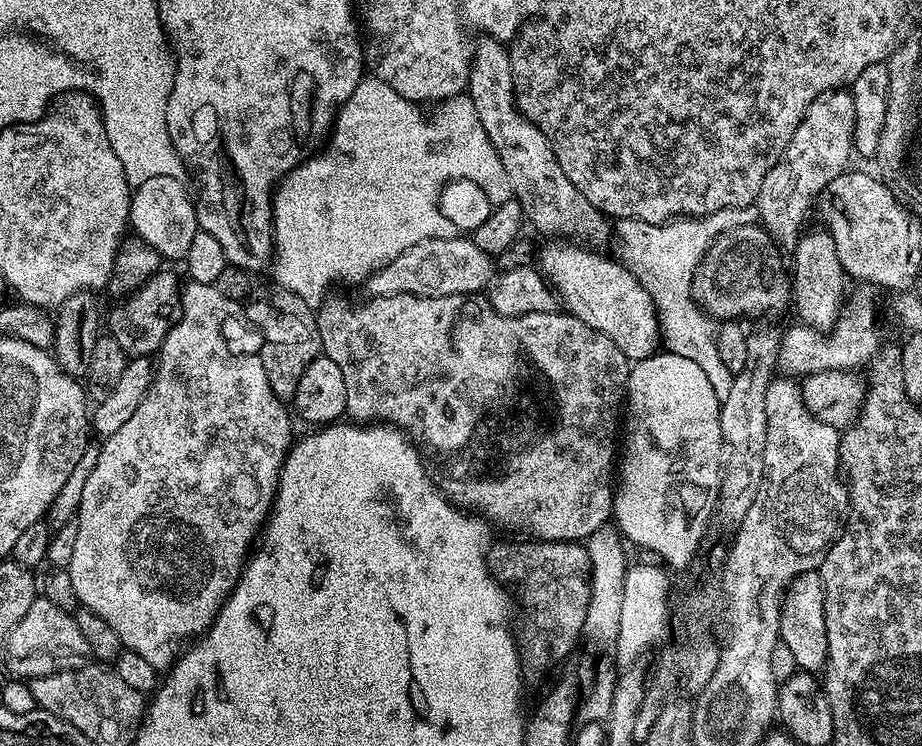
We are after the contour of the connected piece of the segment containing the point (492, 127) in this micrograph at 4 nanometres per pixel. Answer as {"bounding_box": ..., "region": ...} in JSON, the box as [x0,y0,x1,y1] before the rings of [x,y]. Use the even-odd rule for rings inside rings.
{"bounding_box":[466,38,610,246],"region":[[[480,38],[475,41],[474,51],[472,53],[472,69],[468,75],[468,86],[466,89],[466,95],[469,96],[474,102],[474,110],[478,110],[478,119],[482,121],[482,126],[486,130],[486,134],[490,138],[490,142],[494,146],[494,150],[498,154],[498,158],[502,158],[502,170],[506,170],[506,178],[510,178],[510,186],[512,187],[512,194],[515,199],[519,200],[522,210],[524,211],[527,223],[533,224],[540,232],[549,232],[549,237],[552,238],[571,238],[576,242],[583,242],[588,246],[604,246],[608,240],[610,240],[610,224],[606,219],[603,212],[596,208],[589,202],[578,189],[574,186],[571,175],[566,171],[565,165],[560,163],[560,160],[556,157],[556,150],[551,140],[549,140],[547,134],[542,130],[538,130],[538,126],[534,126],[534,122],[530,122],[520,112],[516,106],[516,95],[514,94],[514,78],[512,77],[512,57],[509,49],[505,47],[501,41],[493,40],[491,38]]]}

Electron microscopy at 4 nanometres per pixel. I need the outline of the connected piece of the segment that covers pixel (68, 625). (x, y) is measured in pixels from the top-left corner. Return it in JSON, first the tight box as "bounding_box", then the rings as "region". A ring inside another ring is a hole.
{"bounding_box":[8,598,90,678],"region":[[[37,598],[26,610],[26,614],[16,626],[8,631],[8,668],[16,678],[45,676],[71,668],[81,668],[89,663],[90,653],[82,630],[78,630],[76,617],[72,612],[64,612],[54,602]]]}

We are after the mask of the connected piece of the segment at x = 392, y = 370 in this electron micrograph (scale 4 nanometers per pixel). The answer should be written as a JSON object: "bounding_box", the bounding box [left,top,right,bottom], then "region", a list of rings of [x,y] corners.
{"bounding_box":[316,294,630,542],"region":[[[394,294],[393,296],[374,296],[365,299],[365,304],[347,304],[344,300],[332,300],[328,298],[319,305],[316,312],[316,325],[320,331],[320,346],[323,355],[330,358],[330,362],[338,365],[338,370],[342,370],[342,379],[346,381],[346,413],[353,421],[361,425],[366,424],[387,424],[400,429],[414,441],[420,450],[421,457],[426,461],[434,483],[451,503],[464,510],[475,510],[489,522],[500,524],[514,524],[518,528],[526,528],[535,539],[538,540],[574,540],[577,542],[587,541],[589,536],[594,534],[600,527],[607,525],[613,519],[612,501],[614,499],[614,465],[618,460],[618,448],[616,452],[616,431],[622,428],[622,409],[626,404],[626,393],[628,391],[628,374],[630,371],[630,361],[606,334],[594,330],[594,326],[588,326],[578,318],[574,318],[567,310],[549,310],[546,312],[535,312],[534,314],[522,314],[521,316],[499,316],[488,303],[483,295],[473,294],[463,296],[462,294],[450,294],[449,296],[411,296],[410,294]]]}

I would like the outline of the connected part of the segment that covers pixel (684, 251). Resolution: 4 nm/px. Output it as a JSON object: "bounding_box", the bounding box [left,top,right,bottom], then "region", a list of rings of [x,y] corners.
{"bounding_box":[622,206,758,400],"region":[[[749,206],[723,208],[714,214],[706,214],[699,218],[677,218],[669,221],[669,224],[656,224],[656,230],[650,230],[654,234],[654,240],[648,240],[648,236],[646,240],[636,240],[636,244],[644,248],[632,250],[636,252],[636,256],[627,256],[622,261],[650,294],[660,321],[660,339],[663,347],[674,354],[682,354],[682,358],[690,358],[690,362],[695,362],[706,373],[706,379],[710,381],[710,386],[714,386],[714,394],[719,400],[729,396],[734,373],[726,370],[722,357],[718,355],[717,321],[692,297],[692,282],[698,275],[700,262],[707,254],[708,247],[721,234],[755,225],[757,220],[758,213],[755,207]]]}

